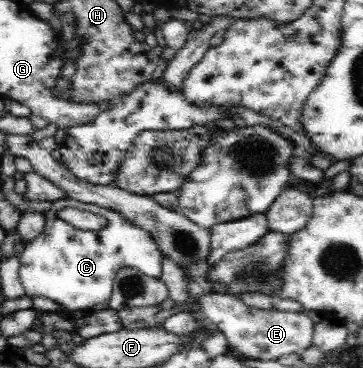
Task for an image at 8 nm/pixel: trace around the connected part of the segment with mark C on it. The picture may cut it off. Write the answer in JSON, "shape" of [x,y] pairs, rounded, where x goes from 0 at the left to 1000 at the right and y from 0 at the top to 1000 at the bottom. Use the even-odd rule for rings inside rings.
{"shape":[[[174,535],[149,543],[121,582],[116,639],[105,639],[52,693],[52,755],[72,802],[127,807],[182,840],[218,840],[240,853],[303,837],[311,764],[331,731],[375,731],[402,753],[441,761],[455,698],[430,655],[408,625],[364,606],[328,573]],[[176,563],[287,584],[300,609],[275,630],[204,620],[160,587],[160,573]]]}

